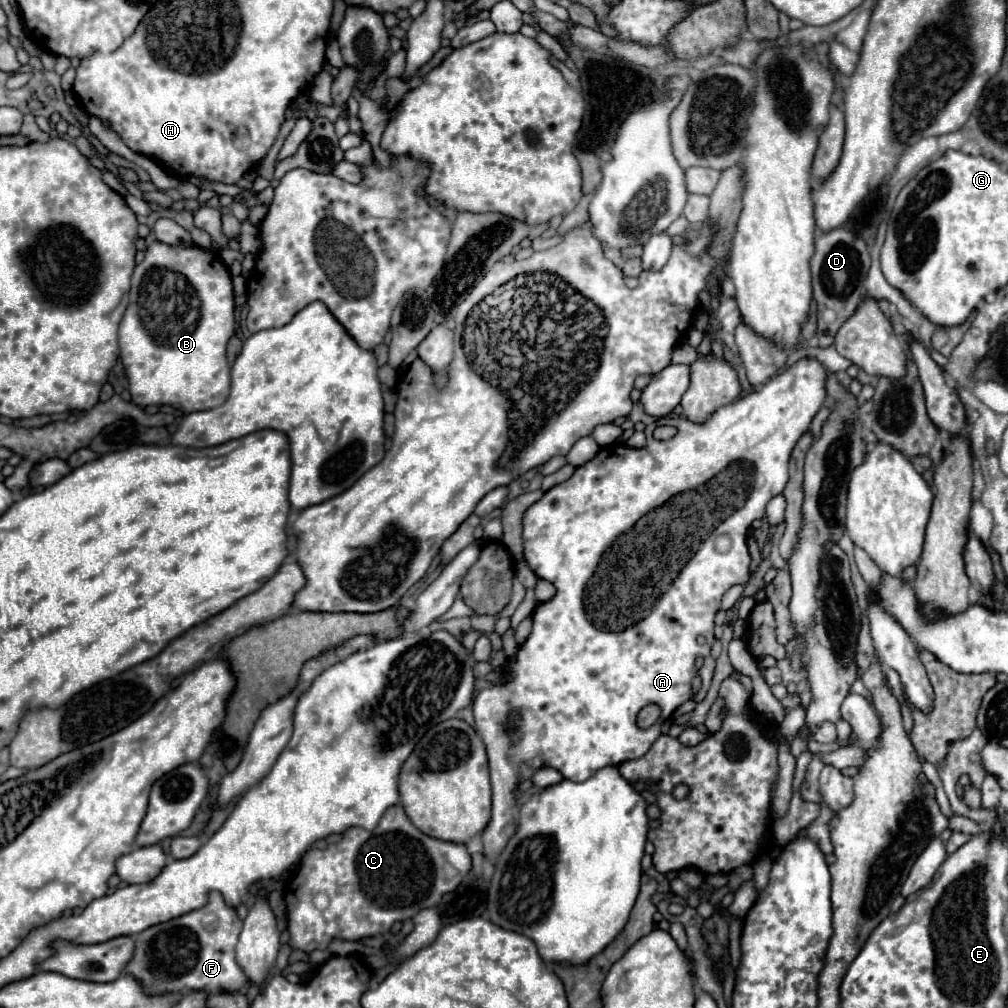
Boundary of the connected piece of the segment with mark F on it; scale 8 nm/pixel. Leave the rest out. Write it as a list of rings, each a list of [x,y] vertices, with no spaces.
[[[213,892],[209,894],[207,906],[137,934],[135,956],[125,972],[133,974],[147,994],[181,990],[207,990],[209,994],[235,992],[247,982],[243,970],[235,962],[241,926],[243,922],[237,918],[235,908],[229,908],[221,894]]]

